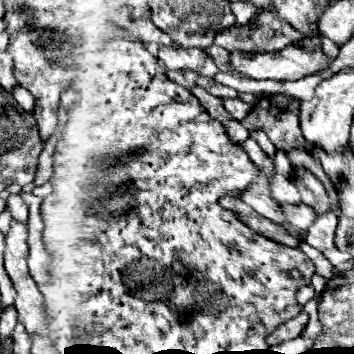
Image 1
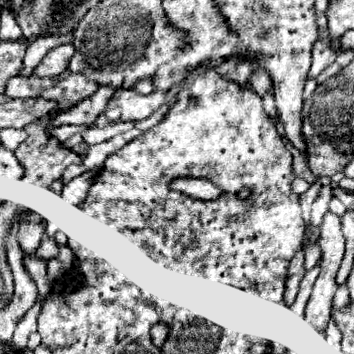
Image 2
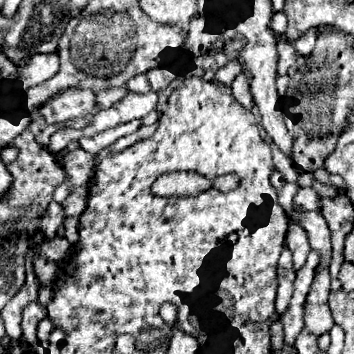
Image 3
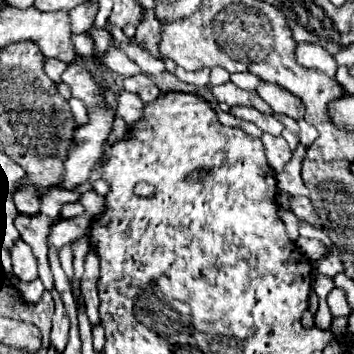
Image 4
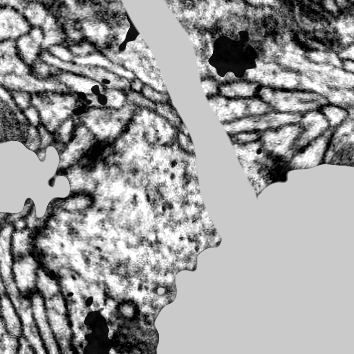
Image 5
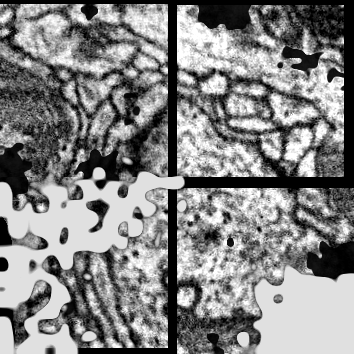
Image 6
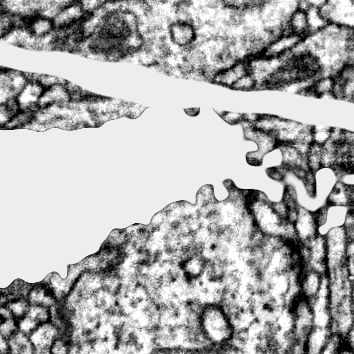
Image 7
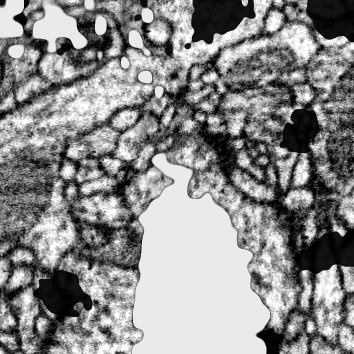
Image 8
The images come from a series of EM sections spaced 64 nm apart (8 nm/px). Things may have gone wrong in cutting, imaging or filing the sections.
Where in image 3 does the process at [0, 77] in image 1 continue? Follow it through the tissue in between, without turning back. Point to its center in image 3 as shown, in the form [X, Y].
[286, 55]

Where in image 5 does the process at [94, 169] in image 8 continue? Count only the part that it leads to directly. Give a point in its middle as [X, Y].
[317, 126]

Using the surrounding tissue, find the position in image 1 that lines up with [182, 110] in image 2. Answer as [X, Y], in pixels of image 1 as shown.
[146, 72]

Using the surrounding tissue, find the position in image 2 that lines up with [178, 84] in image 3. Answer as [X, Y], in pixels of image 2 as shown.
[192, 86]

